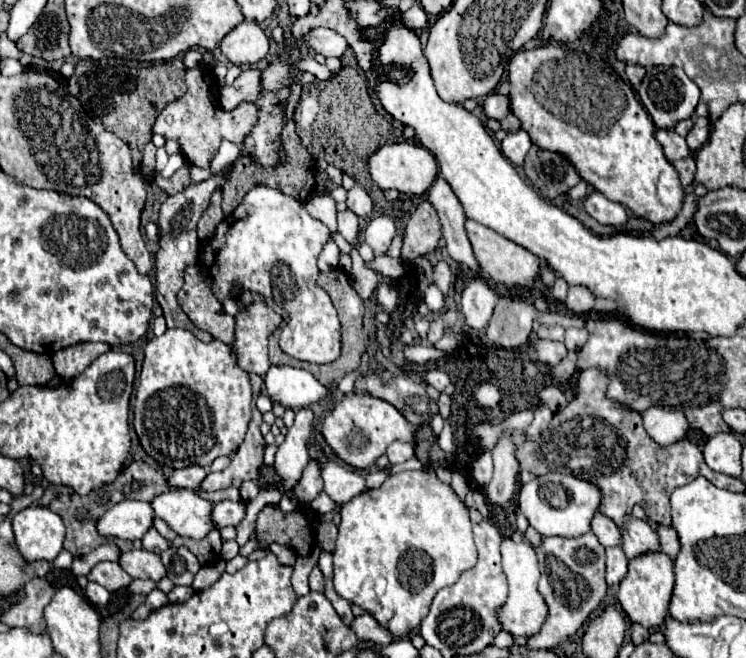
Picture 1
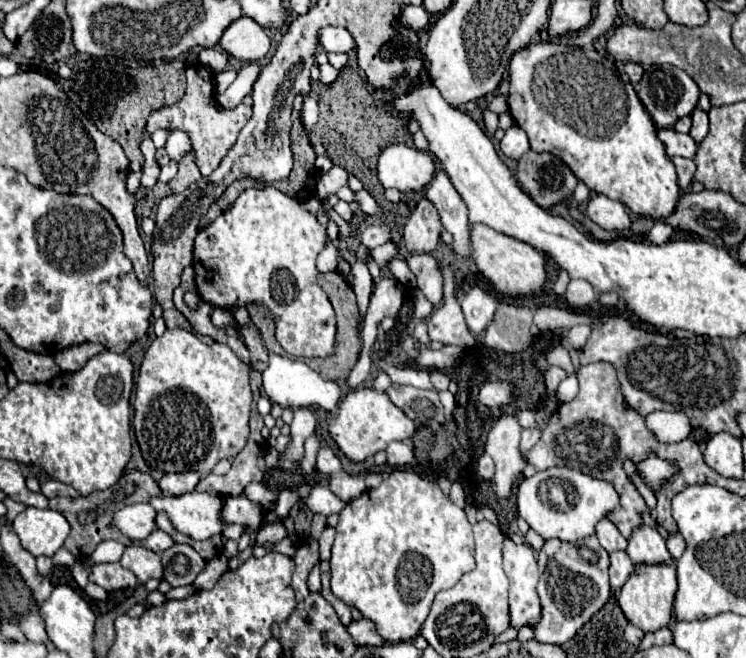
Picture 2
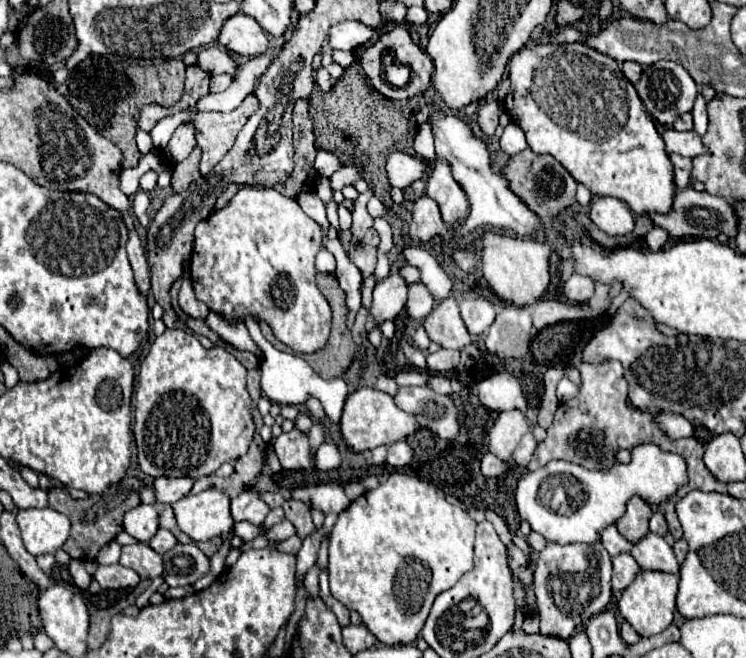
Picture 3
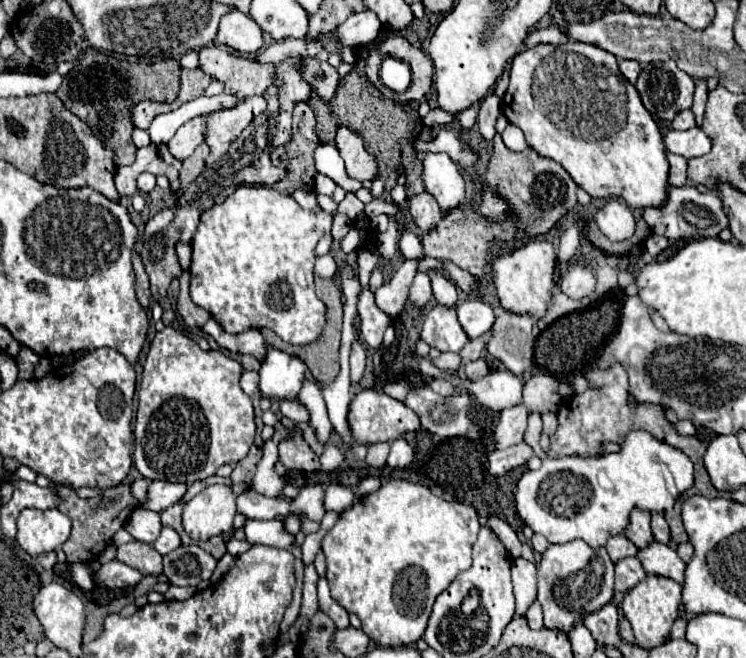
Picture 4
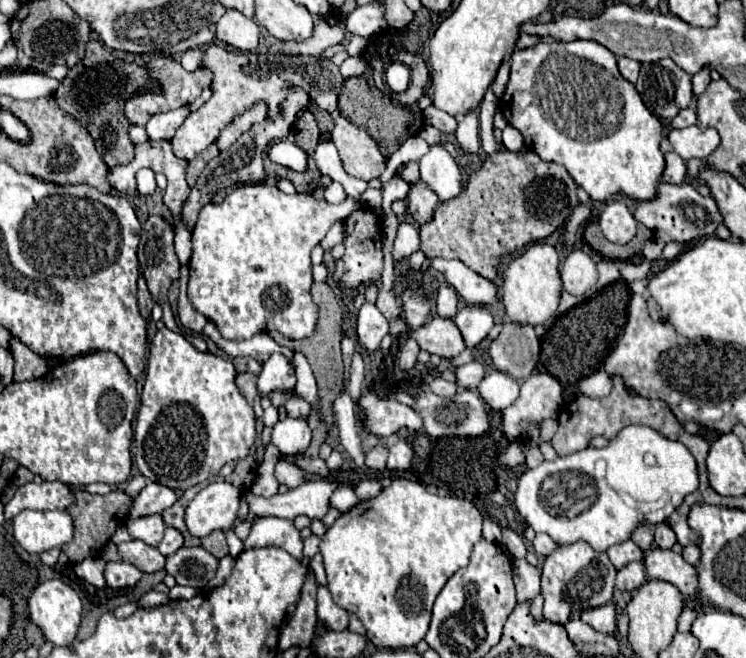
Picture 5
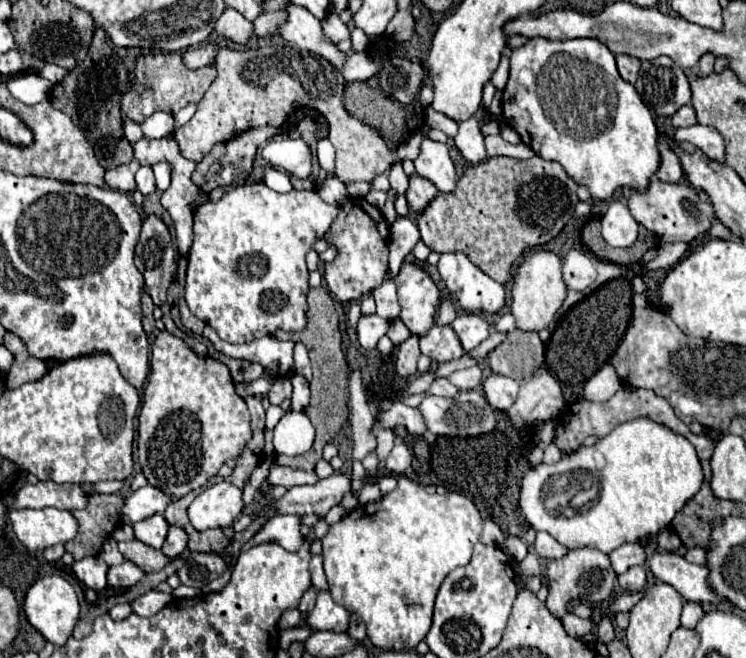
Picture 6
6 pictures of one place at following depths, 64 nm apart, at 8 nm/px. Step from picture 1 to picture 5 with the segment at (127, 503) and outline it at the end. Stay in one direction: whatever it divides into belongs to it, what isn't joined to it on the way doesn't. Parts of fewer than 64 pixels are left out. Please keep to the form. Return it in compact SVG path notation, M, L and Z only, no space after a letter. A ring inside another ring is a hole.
M152 514L152 516L142 516L142 518L136 518L136 520L128 520L126 528L128 528L128 532L132 532L132 538L142 540L150 546L156 546L164 536L166 524L164 524L160 514Z

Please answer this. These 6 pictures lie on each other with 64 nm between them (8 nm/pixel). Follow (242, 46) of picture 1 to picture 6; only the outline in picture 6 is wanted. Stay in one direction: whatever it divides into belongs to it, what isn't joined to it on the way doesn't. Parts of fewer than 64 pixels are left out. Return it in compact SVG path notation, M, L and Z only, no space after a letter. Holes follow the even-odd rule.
M226 8L216 22L216 34L236 44L248 44L254 38L254 24L248 22L238 10Z

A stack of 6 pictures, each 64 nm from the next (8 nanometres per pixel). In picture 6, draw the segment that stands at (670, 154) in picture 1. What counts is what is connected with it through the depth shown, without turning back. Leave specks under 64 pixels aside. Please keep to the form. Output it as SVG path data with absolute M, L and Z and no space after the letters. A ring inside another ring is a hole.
M694 124L688 128L678 128L674 132L674 140L690 142L694 148L698 148L702 154L706 154L710 160L724 160L724 138L716 132L712 126Z

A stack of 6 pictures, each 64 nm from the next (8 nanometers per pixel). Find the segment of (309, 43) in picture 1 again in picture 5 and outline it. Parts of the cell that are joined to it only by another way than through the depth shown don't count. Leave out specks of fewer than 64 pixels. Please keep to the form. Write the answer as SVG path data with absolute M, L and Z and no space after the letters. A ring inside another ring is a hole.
M368 4L356 8L346 20L344 20L344 30L352 36L362 36L370 40L372 36L380 34L386 30L386 20L384 20L384 10L382 4Z

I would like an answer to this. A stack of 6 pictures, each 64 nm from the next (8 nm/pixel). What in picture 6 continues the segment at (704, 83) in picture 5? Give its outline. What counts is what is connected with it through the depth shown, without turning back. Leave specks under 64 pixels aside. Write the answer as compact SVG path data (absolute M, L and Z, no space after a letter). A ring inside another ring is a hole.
M704 54L704 56L700 58L700 62L698 62L698 66L696 66L694 76L704 78L704 76L708 76L708 74L712 72L712 68L714 68L714 56L712 56L712 54Z

